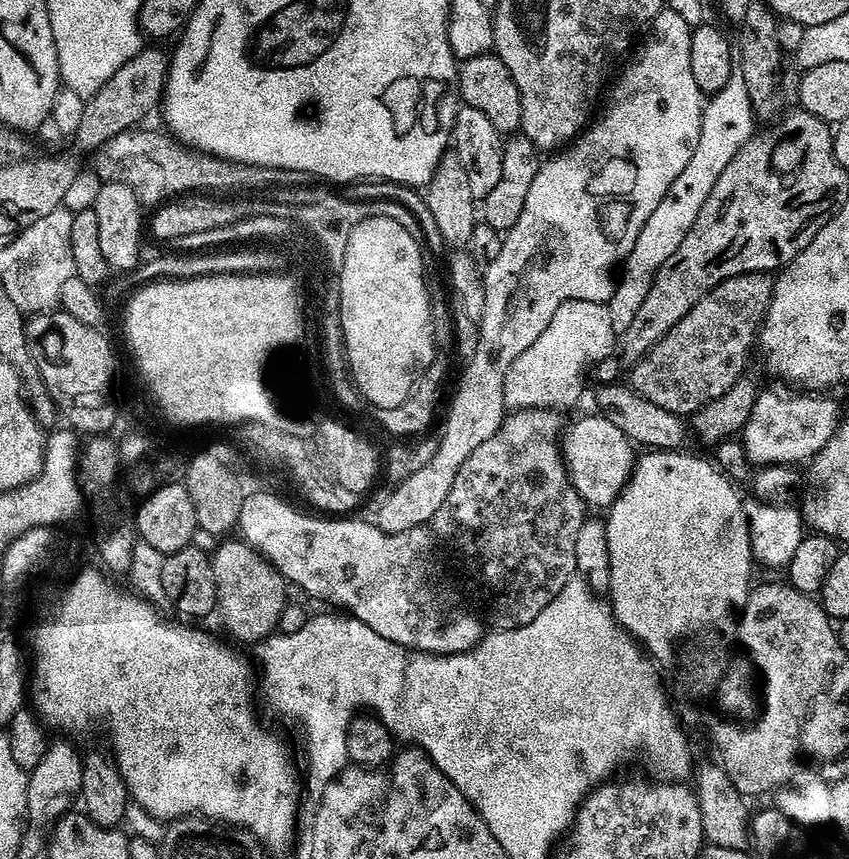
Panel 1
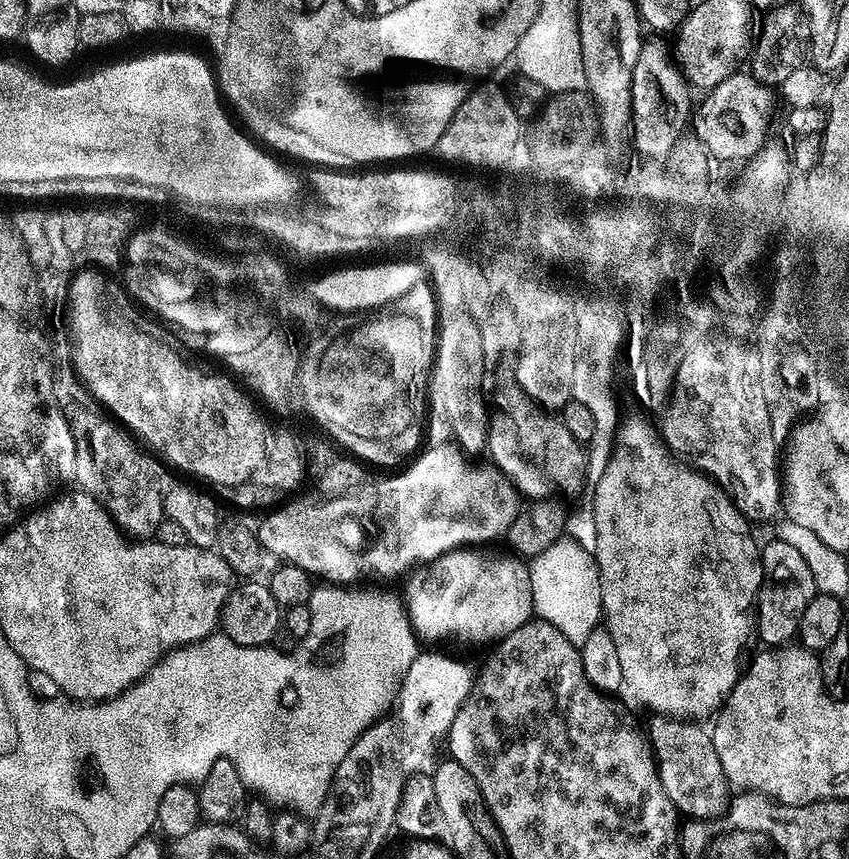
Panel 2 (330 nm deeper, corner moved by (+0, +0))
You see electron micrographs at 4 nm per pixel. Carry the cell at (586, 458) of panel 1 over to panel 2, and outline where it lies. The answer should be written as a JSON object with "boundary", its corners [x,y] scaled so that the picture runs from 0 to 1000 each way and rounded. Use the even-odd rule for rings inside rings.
{"boundary":[[[532,515],[518,517],[502,526],[496,525],[475,547],[453,553],[457,554],[453,559],[444,563],[435,562],[409,577],[383,581],[379,588],[366,594],[340,591],[335,587],[317,595],[317,601],[304,610],[302,625],[314,646],[317,643],[326,647],[326,653],[345,657],[373,672],[383,671],[386,674],[383,676],[391,682],[413,681],[423,676],[419,674],[428,666],[433,665],[448,671],[475,672],[483,662],[510,652],[523,641],[545,636],[565,636],[561,633],[584,629],[588,624],[590,627],[605,603],[614,600],[615,579],[602,559],[578,539],[555,540],[550,534],[555,536]],[[405,601],[411,601],[433,623],[433,638],[410,638],[410,629],[405,625]]]}

